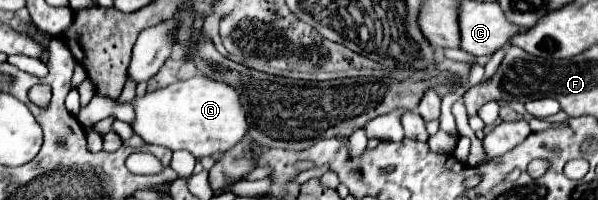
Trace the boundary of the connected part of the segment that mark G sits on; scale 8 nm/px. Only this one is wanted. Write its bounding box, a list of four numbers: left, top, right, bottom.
[130,54,248,158]

